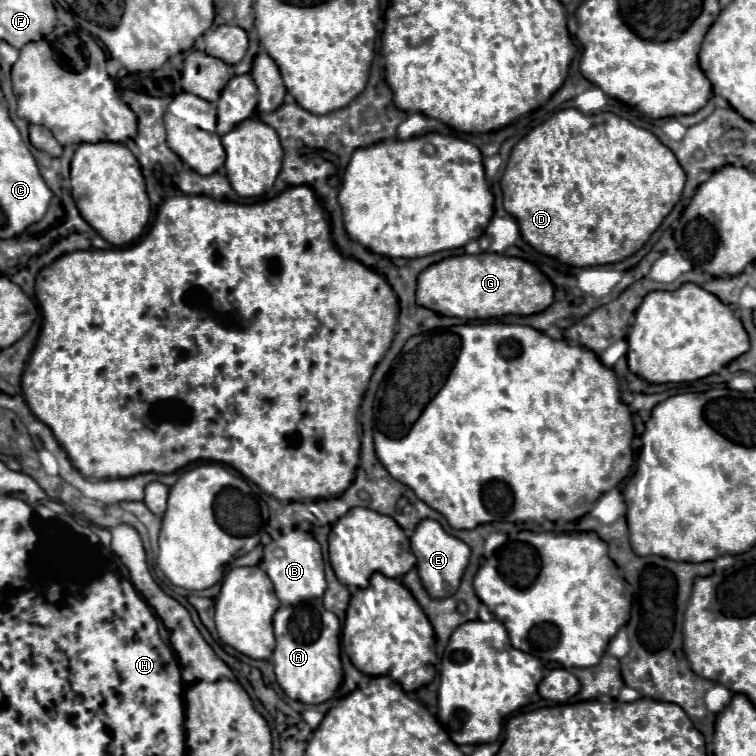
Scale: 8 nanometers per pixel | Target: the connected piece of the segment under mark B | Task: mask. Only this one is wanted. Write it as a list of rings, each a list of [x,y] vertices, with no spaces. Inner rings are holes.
[[[296,528],[282,534],[278,540],[270,542],[268,546],[264,546],[264,558],[260,566],[266,570],[268,578],[272,580],[276,596],[282,604],[298,604],[302,600],[320,598],[326,590],[322,550],[310,532],[302,532]]]

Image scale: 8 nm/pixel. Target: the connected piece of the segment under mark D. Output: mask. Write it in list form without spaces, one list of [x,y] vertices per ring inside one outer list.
[[[576,108],[558,110],[530,130],[514,148],[500,186],[504,208],[520,226],[522,238],[544,256],[568,266],[604,266],[638,252],[680,200],[686,174],[674,152],[652,132],[612,114],[582,114]]]

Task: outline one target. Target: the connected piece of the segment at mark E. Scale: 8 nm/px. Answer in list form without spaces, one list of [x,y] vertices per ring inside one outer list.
[[[428,518],[416,526],[416,532],[410,538],[410,544],[412,544],[412,552],[418,560],[416,568],[418,568],[418,576],[422,580],[422,586],[426,588],[426,592],[430,592],[430,596],[434,596],[434,598],[452,596],[458,590],[462,574],[468,566],[468,558],[470,558],[468,544],[446,534],[444,528],[436,520],[428,520]]]

